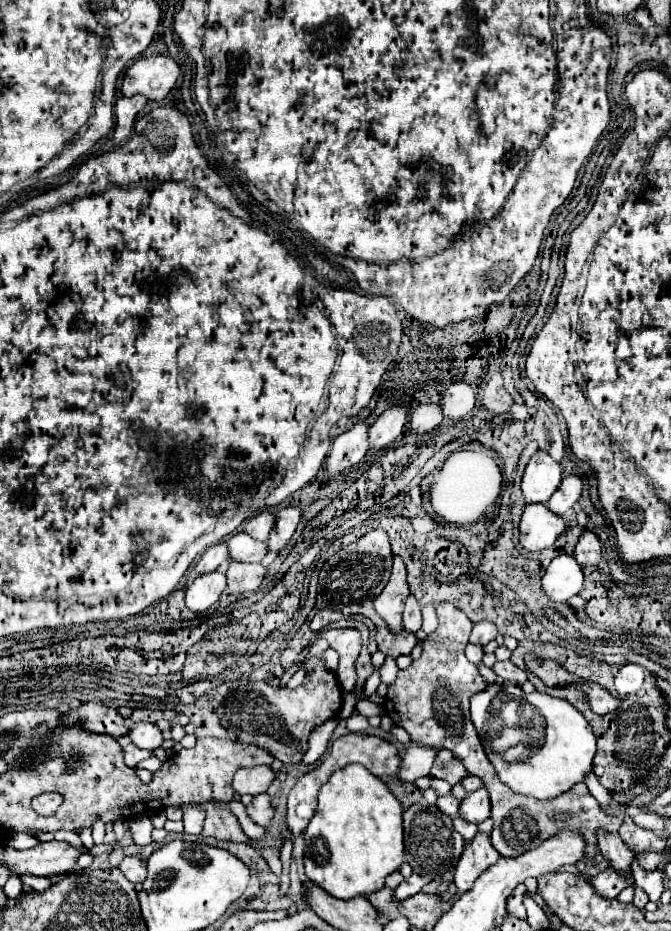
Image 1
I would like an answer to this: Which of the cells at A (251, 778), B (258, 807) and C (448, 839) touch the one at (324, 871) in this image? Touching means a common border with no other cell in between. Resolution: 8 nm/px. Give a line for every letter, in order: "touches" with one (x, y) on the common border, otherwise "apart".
A: apart
B: apart
C: touches (403, 835)

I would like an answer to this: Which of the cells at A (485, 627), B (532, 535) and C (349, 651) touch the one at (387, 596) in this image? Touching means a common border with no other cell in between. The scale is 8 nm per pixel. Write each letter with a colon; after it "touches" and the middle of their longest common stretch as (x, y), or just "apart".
A: apart
B: apart
C: apart

